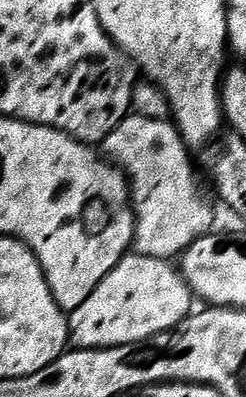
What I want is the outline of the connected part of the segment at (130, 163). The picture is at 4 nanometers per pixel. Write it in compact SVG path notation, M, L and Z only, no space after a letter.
M130 115L110 131L102 143L102 153L123 169L132 190L132 207L136 210L135 252L172 261L183 255L199 237L213 232L212 205L200 190L200 181L192 166L193 154L171 120Z

